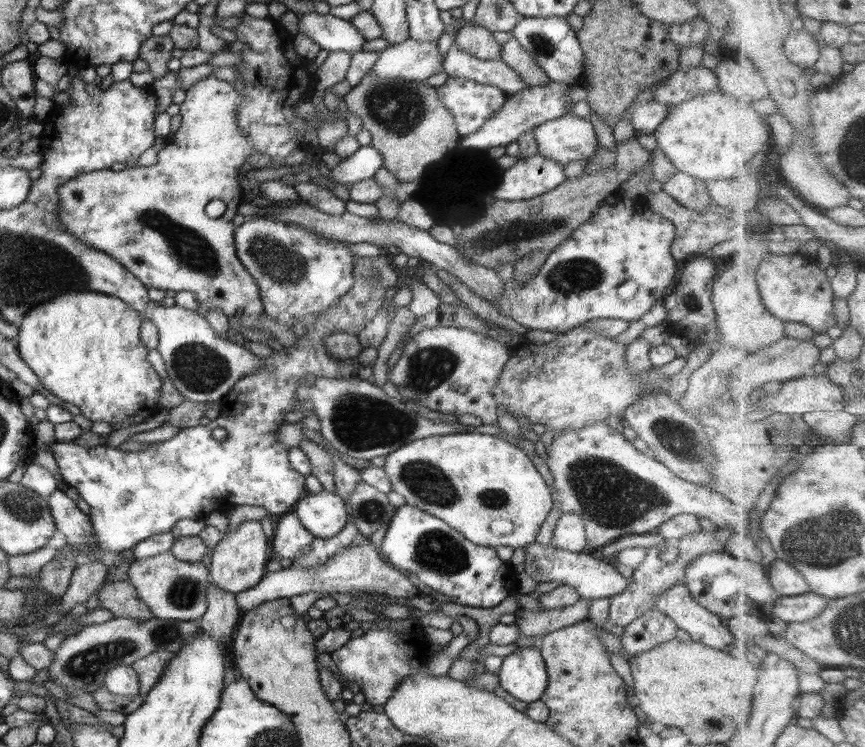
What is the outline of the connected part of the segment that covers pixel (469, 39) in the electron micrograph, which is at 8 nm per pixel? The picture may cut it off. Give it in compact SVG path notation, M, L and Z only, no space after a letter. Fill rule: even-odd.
M474 22L457 31L454 44L480 60L498 60L501 56L501 44L494 38L493 32Z

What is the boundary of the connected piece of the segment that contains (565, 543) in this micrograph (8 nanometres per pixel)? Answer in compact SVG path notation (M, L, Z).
M562 513L553 531L553 545L568 552L585 552L588 547L582 517L576 513Z

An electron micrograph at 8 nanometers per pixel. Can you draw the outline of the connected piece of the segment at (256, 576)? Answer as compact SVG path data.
M242 521L242 524L225 533L214 546L209 578L224 592L239 594L260 583L260 579L267 573L267 562L271 557L270 538L264 532L262 521Z

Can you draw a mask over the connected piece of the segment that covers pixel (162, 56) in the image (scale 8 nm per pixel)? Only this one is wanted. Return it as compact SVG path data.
M150 35L139 50L139 58L149 64L150 74L154 78L162 78L169 73L168 61L173 58L172 50L175 46L172 39L166 36Z

